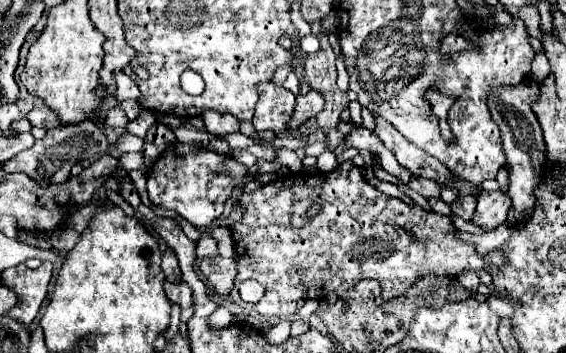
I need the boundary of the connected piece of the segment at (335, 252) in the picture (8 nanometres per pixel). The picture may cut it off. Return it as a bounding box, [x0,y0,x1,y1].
[230,161,492,317]

